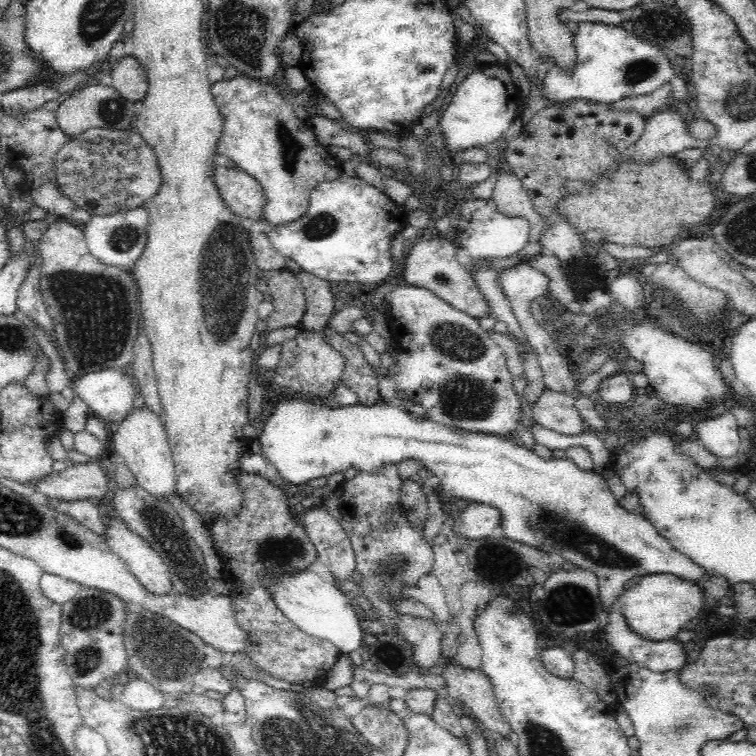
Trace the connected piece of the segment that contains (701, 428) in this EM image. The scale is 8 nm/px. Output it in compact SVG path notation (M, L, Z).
M720 412L706 422L700 422L693 432L712 454L728 458L739 454L738 424L731 412Z

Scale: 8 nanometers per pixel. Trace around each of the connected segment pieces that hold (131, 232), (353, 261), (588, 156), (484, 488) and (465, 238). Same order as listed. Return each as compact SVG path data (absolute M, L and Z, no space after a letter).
M144 206L134 207L125 213L91 215L85 225L83 233L88 252L105 265L128 266L124 269L131 271L133 264L138 260L147 243L149 214L146 213Z
M355 176L329 179L315 186L310 193L309 208L304 216L296 218L294 222L271 226L267 237L272 247L284 258L290 258L300 265L300 269L316 275L328 282L377 284L390 276L392 272L392 256L390 255L390 240L401 232L408 223L410 212L403 205L398 205L386 193L364 182Z
M576 100L564 108L545 107L539 110L531 120L523 125L523 131L518 138L508 143L504 150L505 161L510 166L512 174L518 177L524 190L531 198L535 210L542 217L551 217L557 202L566 195L563 182L570 180L584 181L584 183L596 180L605 173L608 166L616 162L620 153L629 152L635 142L644 132L646 118L638 114L636 110L614 110L609 104Z
M292 396L278 398L271 415L263 422L263 428L254 436L260 442L260 454L264 454L274 464L280 478L290 484L304 484L320 476L328 477L334 472L344 473L350 467L374 472L386 463L397 465L404 459L418 460L419 466L438 476L441 496L458 497L497 508L506 538L528 546L538 546L538 550L544 550L544 554L559 553L564 560L578 568L596 574L600 602L607 613L610 607L618 604L624 584L634 577L672 574L678 579L695 582L702 582L706 578L705 571L676 550L644 516L633 514L620 506L602 476L593 470L580 470L568 457L544 459L534 450L527 449L518 439L502 438L497 434L469 433L459 428L450 429L434 422L427 415L423 419L414 420L408 411L384 402L372 406L358 403L332 408Z
M490 199L466 200L460 203L456 214L458 218L457 246L464 257L476 260L492 260L492 258L508 258L520 252L528 243L530 225L522 217L508 217L502 215L496 204Z

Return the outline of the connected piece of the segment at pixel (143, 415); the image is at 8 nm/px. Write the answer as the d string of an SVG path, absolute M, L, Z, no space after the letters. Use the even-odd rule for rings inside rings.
M146 405L141 408L132 407L132 410L123 420L112 427L110 442L122 458L125 465L132 471L135 484L140 485L144 491L154 495L156 499L167 500L168 495L175 492L177 476L175 475L175 464L173 452L171 451L165 426L160 417Z

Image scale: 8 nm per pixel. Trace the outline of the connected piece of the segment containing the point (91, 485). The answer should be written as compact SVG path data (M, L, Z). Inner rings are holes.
M94 459L74 464L63 471L52 471L47 477L28 485L33 485L35 492L42 492L47 498L57 498L58 501L94 499L97 502L106 494L108 477Z

